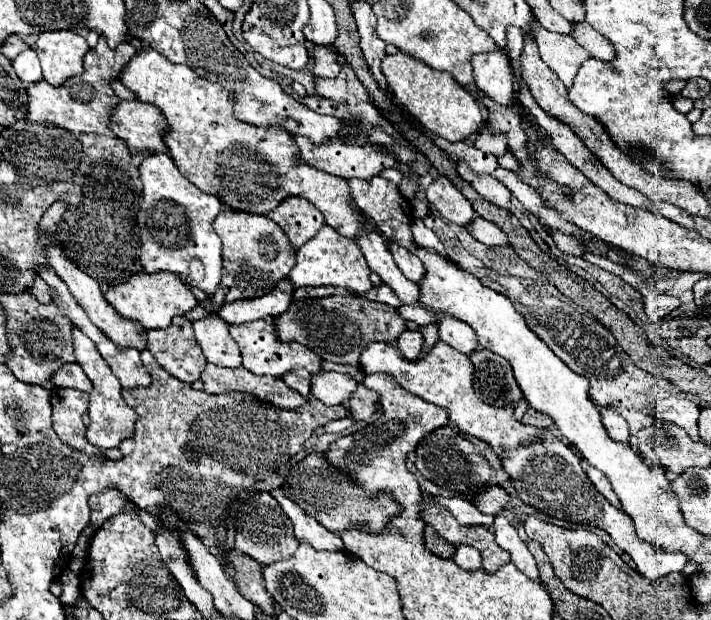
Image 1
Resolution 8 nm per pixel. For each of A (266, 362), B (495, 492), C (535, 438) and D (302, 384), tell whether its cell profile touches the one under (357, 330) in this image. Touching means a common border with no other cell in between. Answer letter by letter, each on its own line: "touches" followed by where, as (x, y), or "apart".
A: touches (295, 340)
B: apart
C: touches (367, 347)
D: apart

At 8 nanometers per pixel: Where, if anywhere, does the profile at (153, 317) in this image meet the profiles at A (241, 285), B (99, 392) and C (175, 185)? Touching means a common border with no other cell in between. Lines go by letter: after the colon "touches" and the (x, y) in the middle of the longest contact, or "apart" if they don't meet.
A: apart
B: apart
C: touches (170, 273)

